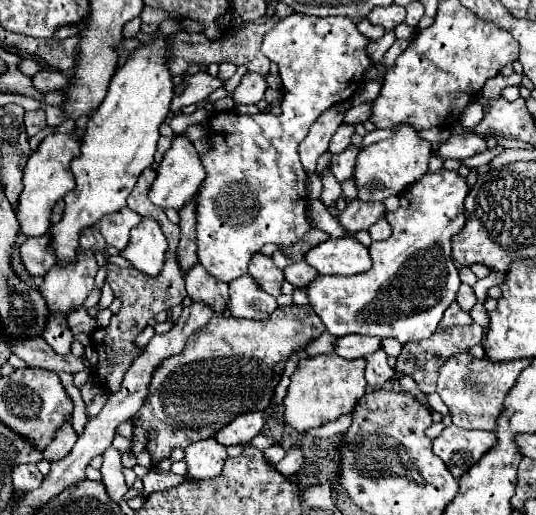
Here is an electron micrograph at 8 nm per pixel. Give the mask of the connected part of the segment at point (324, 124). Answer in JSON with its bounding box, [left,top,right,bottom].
[299,102,351,174]

